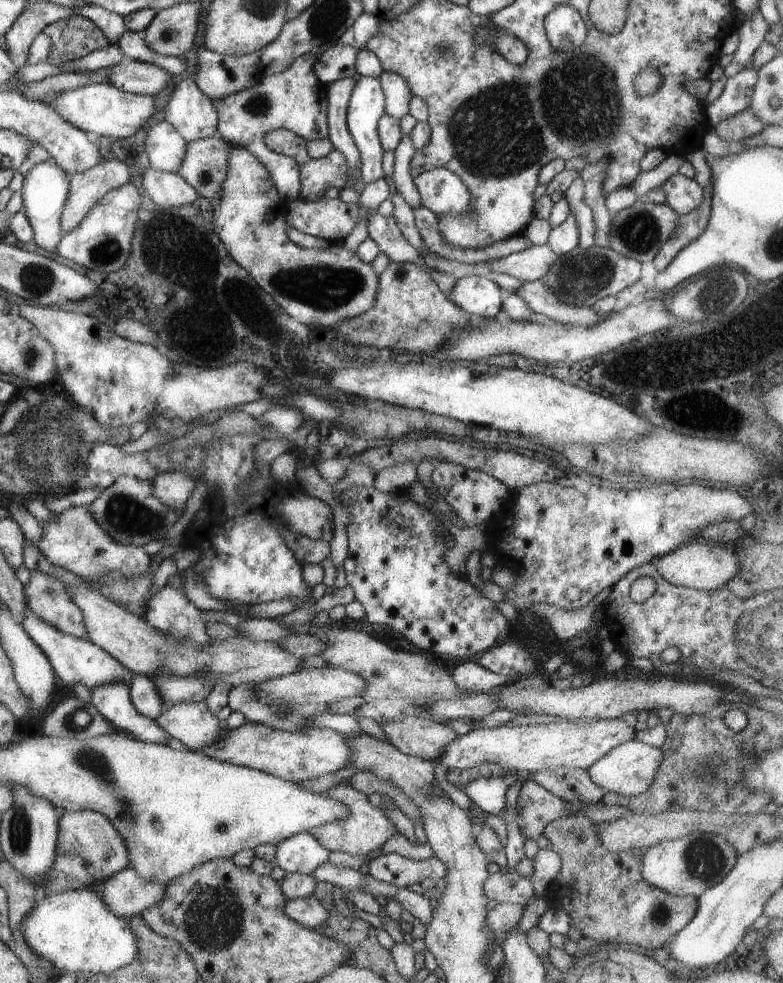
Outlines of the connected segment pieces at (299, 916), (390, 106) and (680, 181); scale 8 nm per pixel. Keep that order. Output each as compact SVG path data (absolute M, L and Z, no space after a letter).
M309 895L303 898L286 899L283 904L283 914L287 918L296 920L297 924L301 924L305 928L317 928L327 920L327 910L323 908L323 904Z
M381 71L379 74L379 86L383 92L384 113L391 118L400 120L402 116L407 114L407 106L411 100L411 92L405 84L405 80L397 74Z
M679 173L669 176L660 186L665 192L665 204L678 216L689 214L702 202L702 188L695 179L685 178Z

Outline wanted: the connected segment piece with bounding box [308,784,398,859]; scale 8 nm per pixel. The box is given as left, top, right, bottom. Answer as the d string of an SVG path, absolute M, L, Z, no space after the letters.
M335 784L333 788L329 788L327 792L323 792L325 796L333 798L333 800L339 800L343 804L347 805L349 814L345 818L337 818L329 824L323 824L323 826L317 826L317 828L311 828L308 831L309 836L319 842L323 848L327 848L329 852L347 852L353 856L353 859L360 856L372 856L378 853L379 848L383 846L383 843L387 838L391 838L393 834L398 834L395 824L385 817L385 813L381 812L379 808L371 806L367 802L367 795L357 792L354 788L351 788L346 784Z

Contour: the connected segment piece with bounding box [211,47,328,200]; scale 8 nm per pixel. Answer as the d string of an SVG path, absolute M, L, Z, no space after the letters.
M313 47L309 54L295 58L283 72L277 72L273 76L262 76L249 88L243 88L241 92L211 101L217 113L215 135L231 144L231 147L237 146L253 154L267 170L267 176L281 200L298 198L298 192L301 190L299 166L292 158L271 152L263 144L263 136L275 129L291 131L306 141L326 138L328 135L326 93L311 71L317 54L319 47Z

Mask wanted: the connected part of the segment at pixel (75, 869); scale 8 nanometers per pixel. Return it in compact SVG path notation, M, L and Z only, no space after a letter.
M60 810L57 820L55 860L47 872L45 886L41 889L45 895L50 895L61 894L69 889L94 888L97 882L109 878L111 874L119 872L128 865L125 842L103 814L88 810L75 812Z

